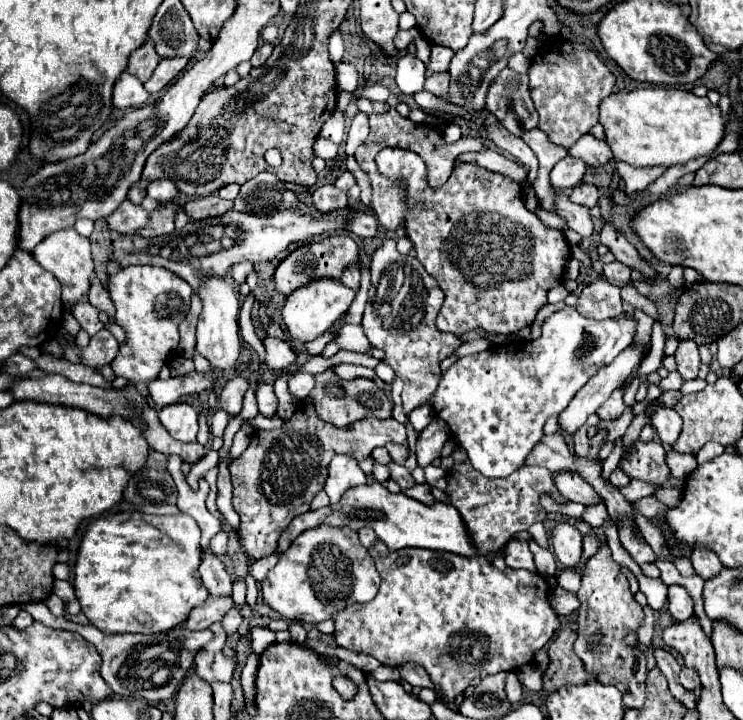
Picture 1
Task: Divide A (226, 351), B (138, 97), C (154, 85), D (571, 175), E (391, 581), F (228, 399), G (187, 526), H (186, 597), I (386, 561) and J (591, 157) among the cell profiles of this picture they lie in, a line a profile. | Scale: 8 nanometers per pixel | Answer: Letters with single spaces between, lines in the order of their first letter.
A
B
C
D
E I
F
G H
J

